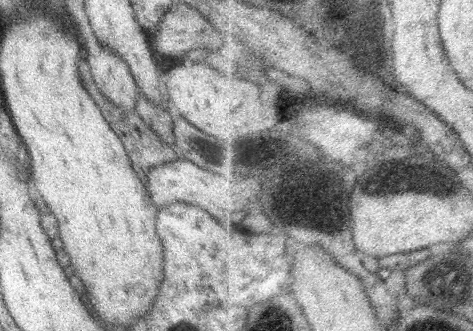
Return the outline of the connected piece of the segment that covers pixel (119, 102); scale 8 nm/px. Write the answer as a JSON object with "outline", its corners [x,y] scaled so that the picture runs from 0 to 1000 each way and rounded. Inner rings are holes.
{"outline":[[[214,136],[209,163],[178,163],[178,193],[192,218],[209,275],[235,311],[273,335],[288,326],[296,272],[273,196],[256,178],[256,166]]]}

